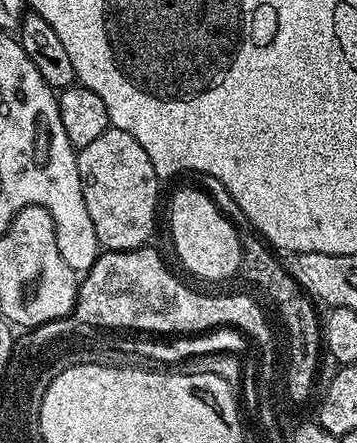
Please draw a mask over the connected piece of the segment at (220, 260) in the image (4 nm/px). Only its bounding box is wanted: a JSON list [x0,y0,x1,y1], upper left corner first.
[170,187,244,279]

